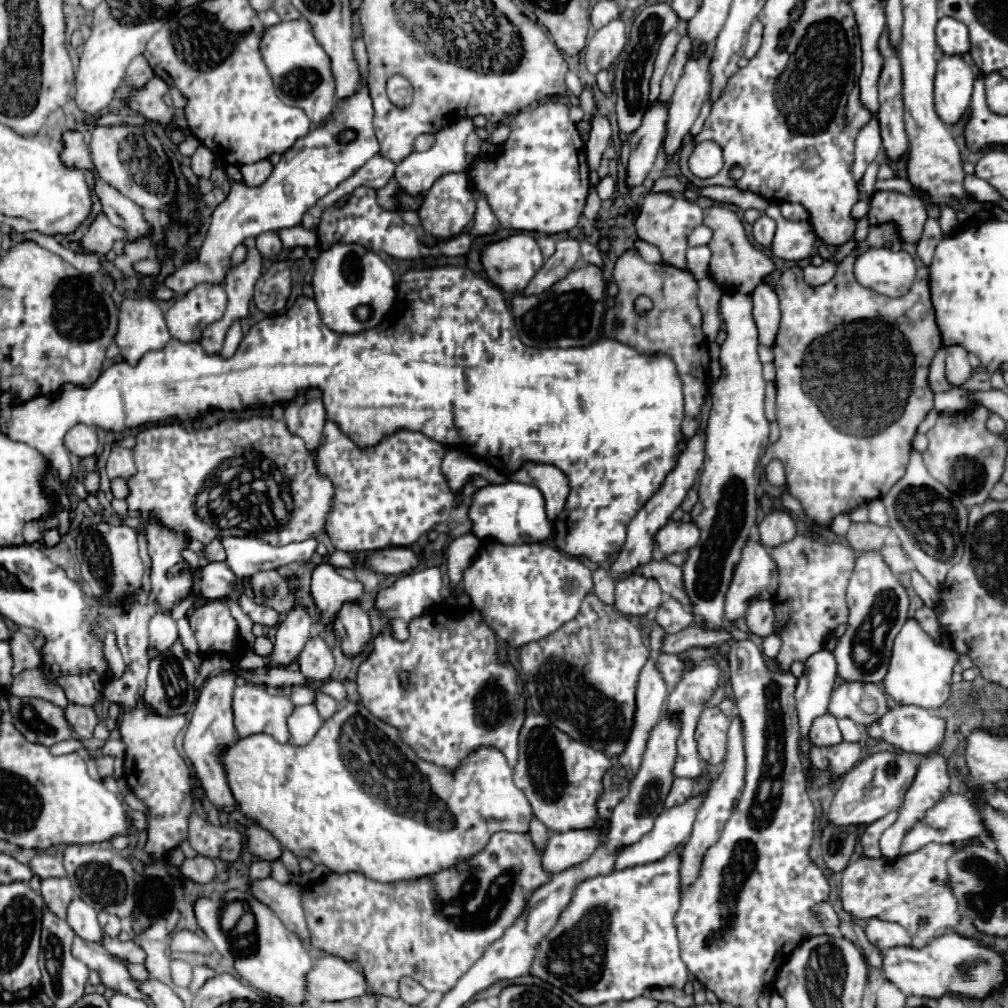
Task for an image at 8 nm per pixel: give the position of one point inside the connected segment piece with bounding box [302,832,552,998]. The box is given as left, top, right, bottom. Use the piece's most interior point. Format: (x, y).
(433, 929)

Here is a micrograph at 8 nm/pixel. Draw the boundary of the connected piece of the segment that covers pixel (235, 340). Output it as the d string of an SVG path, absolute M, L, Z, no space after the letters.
M234 322L234 324L230 326L228 336L226 336L226 342L224 342L224 348L226 348L226 354L228 354L228 356L232 356L232 354L236 352L242 336L244 336L244 334L242 334L242 328L240 328L240 322Z

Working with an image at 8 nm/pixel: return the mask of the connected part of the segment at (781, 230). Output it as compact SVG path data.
M770 204L766 214L770 218L774 218L776 224L778 224L776 236L774 236L774 242L771 245L771 251L775 257L792 261L804 260L804 258L812 256L812 250L814 250L814 232L812 232L808 222L786 220L780 214L778 204Z

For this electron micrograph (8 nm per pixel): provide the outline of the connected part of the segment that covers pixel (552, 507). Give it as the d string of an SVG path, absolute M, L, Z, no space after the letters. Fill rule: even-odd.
M530 462L530 464L524 464L524 468L518 470L512 476L512 480L536 486L542 492L546 500L546 516L550 522L554 522L558 514L564 510L564 504L568 498L568 478L556 466Z

